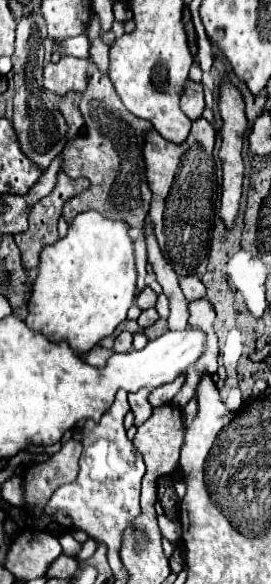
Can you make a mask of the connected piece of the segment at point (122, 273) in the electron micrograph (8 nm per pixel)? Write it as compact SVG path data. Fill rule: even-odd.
M87 211L73 219L67 237L43 249L25 323L49 341L67 341L73 351L87 353L125 321L135 293L137 269L129 225Z

